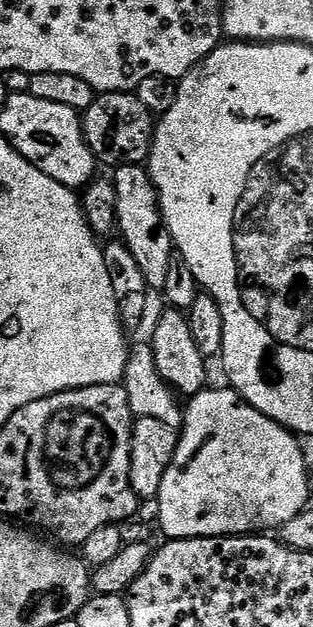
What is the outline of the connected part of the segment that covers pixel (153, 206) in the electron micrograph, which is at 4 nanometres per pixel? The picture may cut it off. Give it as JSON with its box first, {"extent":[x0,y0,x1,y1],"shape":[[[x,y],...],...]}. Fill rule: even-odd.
{"extent":[114,165,177,292],"shape":[[[142,165],[121,166],[114,171],[114,174],[119,217],[118,233],[133,252],[133,258],[140,265],[141,274],[145,276],[148,287],[152,291],[162,292],[169,281],[171,264],[176,261],[177,251],[171,241],[167,220],[159,208],[159,191],[156,190],[150,173]]]}

